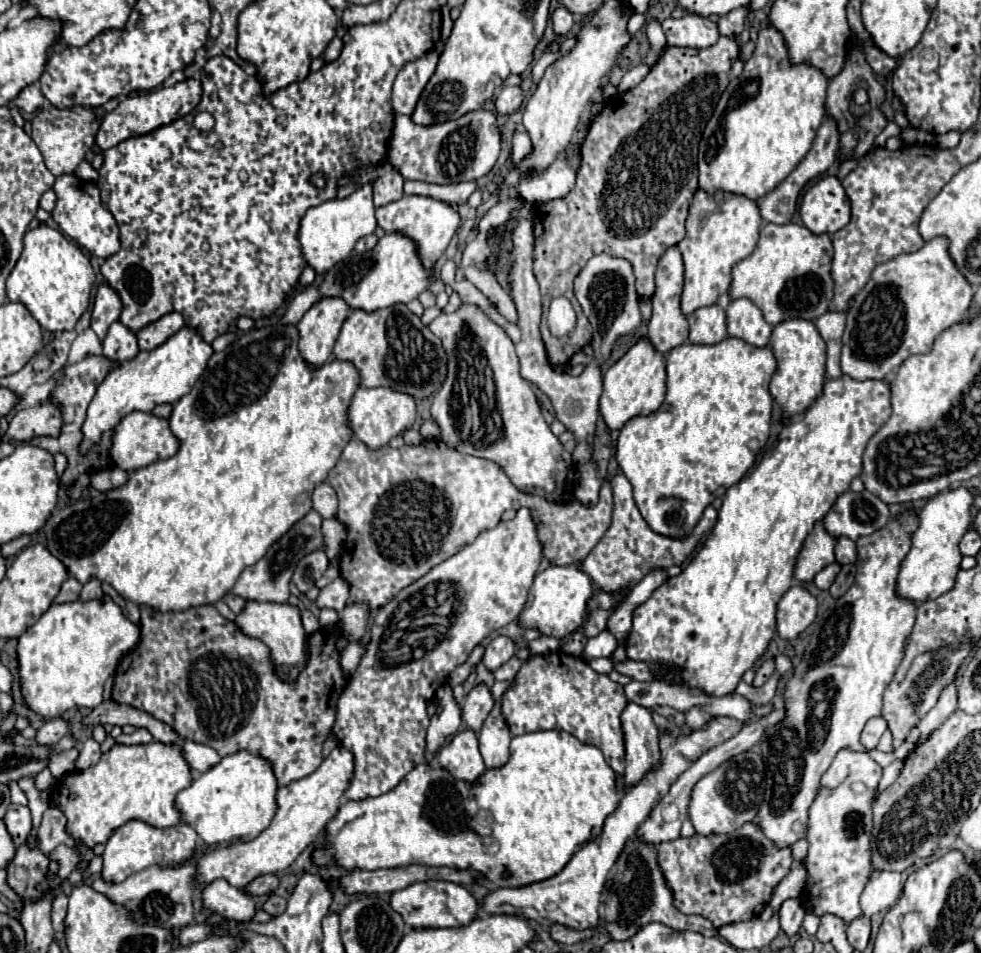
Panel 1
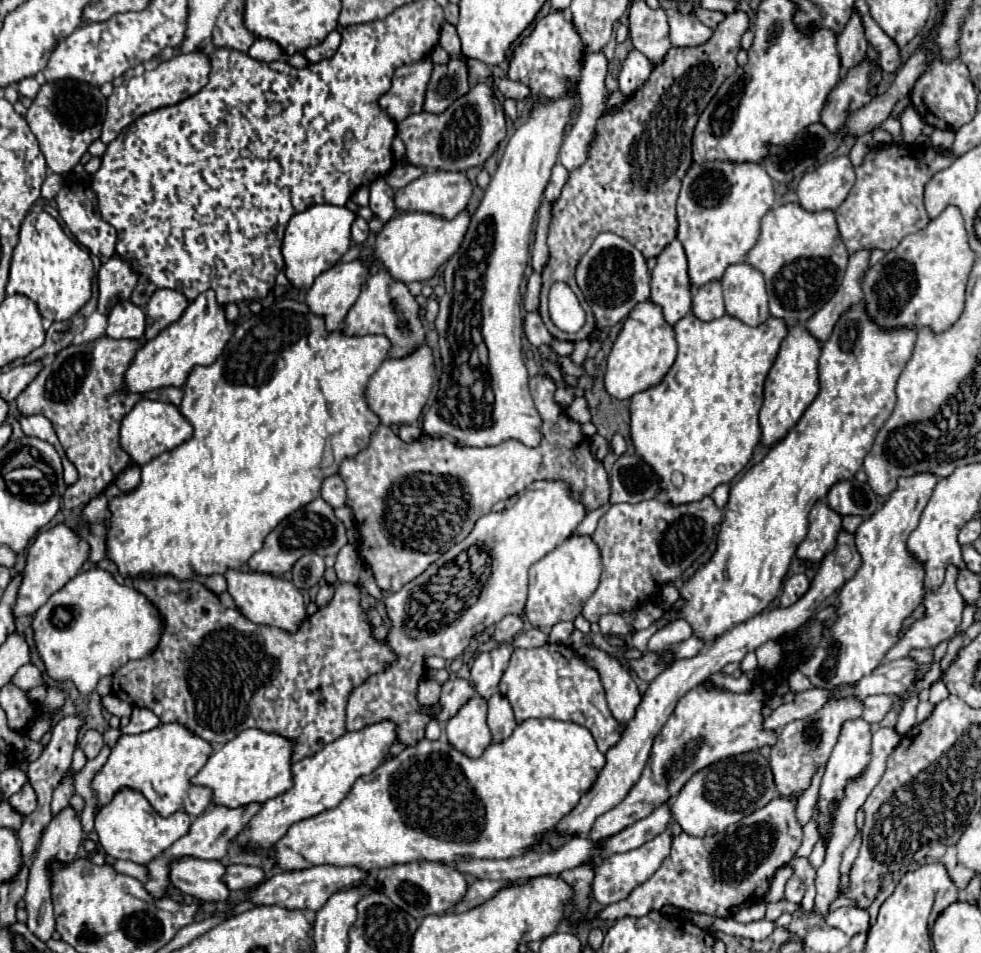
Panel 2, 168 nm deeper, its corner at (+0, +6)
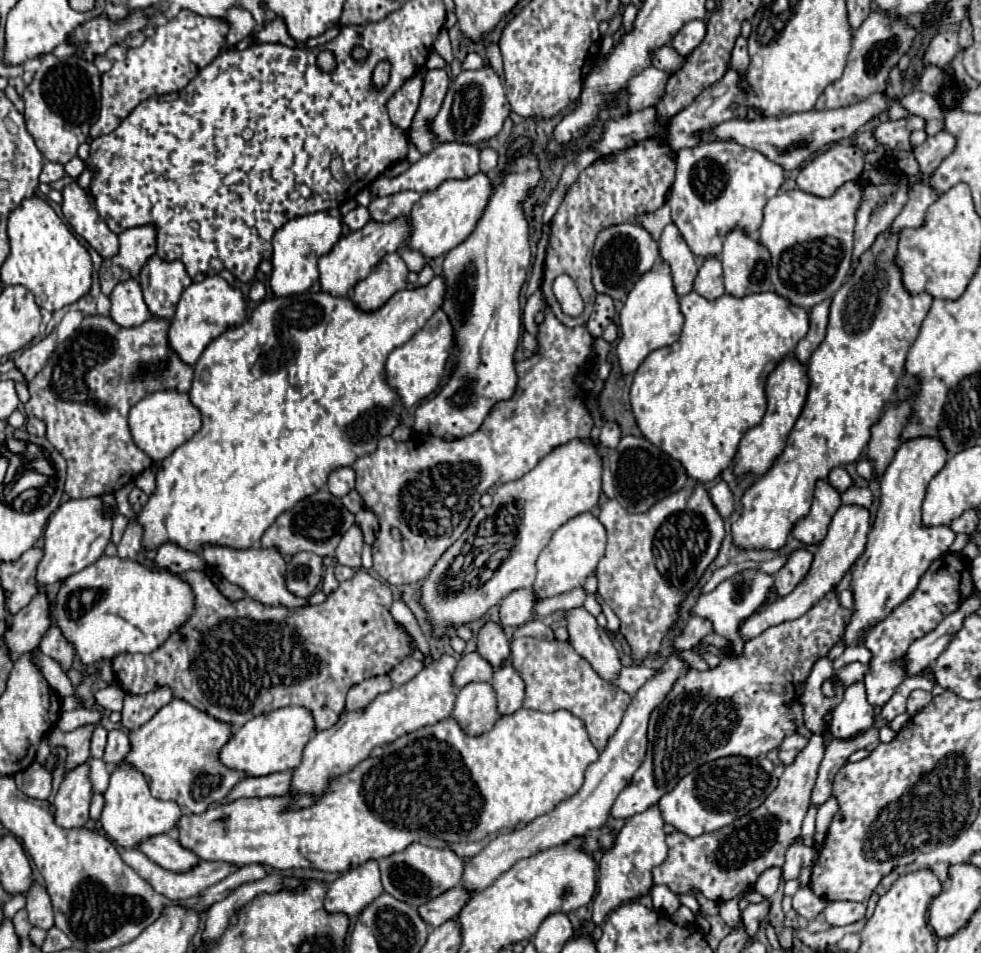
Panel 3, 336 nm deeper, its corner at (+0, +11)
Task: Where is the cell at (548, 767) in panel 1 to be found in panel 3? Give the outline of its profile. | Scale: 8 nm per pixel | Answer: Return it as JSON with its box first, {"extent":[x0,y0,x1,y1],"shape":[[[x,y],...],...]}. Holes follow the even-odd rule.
{"extent":[178,709,598,873],"shape":[[[518,709],[512,715],[502,715],[494,729],[480,735],[480,737],[468,737],[454,719],[444,719],[438,721],[434,725],[426,725],[418,731],[412,731],[396,741],[392,741],[390,745],[386,745],[384,755],[382,757],[370,757],[364,759],[362,763],[356,765],[354,771],[342,775],[340,779],[332,781],[330,791],[312,807],[300,809],[300,811],[286,811],[286,807],[292,803],[292,797],[284,795],[284,797],[264,797],[264,799],[238,799],[230,805],[216,805],[210,807],[206,813],[202,815],[182,815],[182,819],[178,821],[178,831],[180,837],[178,841],[188,847],[190,851],[194,851],[202,861],[226,861],[226,863],[234,863],[234,865],[252,865],[252,863],[260,863],[260,865],[270,865],[274,869],[304,869],[304,867],[314,867],[320,871],[336,871],[336,873],[344,873],[352,867],[358,867],[370,859],[382,859],[382,857],[390,857],[392,853],[400,853],[404,851],[410,843],[418,841],[422,845],[428,847],[440,847],[446,849],[448,845],[454,843],[466,843],[466,841],[484,841],[490,843],[492,839],[496,839],[500,833],[512,831],[518,827],[518,823],[530,823],[534,821],[538,815],[544,815],[546,811],[552,811],[558,803],[562,803],[564,799],[570,799],[572,795],[578,793],[578,789],[582,787],[584,781],[584,771],[590,763],[594,763],[598,759],[598,751],[592,745],[588,731],[582,723],[582,719],[574,717],[570,711],[554,711],[554,713],[542,713],[542,711],[534,711],[534,709]],[[222,817],[228,817],[226,821],[222,821]]]}

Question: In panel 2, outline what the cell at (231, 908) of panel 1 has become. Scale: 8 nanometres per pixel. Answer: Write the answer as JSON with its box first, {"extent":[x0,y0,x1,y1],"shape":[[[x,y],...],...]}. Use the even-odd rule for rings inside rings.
{"extent":[170,856,230,902],"shape":[[[192,856],[174,858],[170,862],[170,882],[198,902],[226,900],[230,890],[222,884],[224,866],[218,860],[200,860]]]}

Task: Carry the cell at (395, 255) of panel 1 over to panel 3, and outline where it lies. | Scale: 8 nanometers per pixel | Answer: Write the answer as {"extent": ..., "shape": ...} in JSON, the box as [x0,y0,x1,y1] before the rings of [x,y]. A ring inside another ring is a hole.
{"extent":[406,173,492,259],"shape":[[[476,173],[474,177],[468,177],[464,181],[458,179],[444,181],[436,191],[424,193],[414,203],[412,213],[408,215],[410,223],[410,239],[406,241],[408,247],[424,255],[426,259],[446,255],[450,249],[454,249],[472,233],[490,195],[492,195],[492,185],[484,173]]]}

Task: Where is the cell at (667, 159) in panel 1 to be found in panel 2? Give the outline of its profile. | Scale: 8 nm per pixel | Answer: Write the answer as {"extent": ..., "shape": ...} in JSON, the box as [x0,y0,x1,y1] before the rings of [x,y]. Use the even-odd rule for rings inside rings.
{"extent":[540,10,750,342],"shape":[[[736,10],[732,14],[726,14],[726,18],[716,26],[716,30],[708,42],[694,46],[694,48],[670,48],[664,62],[654,66],[648,82],[626,100],[624,108],[618,112],[602,114],[602,118],[598,120],[596,138],[592,142],[588,160],[580,168],[570,172],[570,178],[562,188],[562,196],[554,202],[554,208],[552,208],[552,222],[550,222],[550,232],[548,232],[550,260],[548,260],[546,268],[542,270],[540,316],[554,338],[578,342],[578,340],[588,338],[592,334],[592,330],[596,328],[594,314],[580,290],[574,290],[574,294],[578,294],[578,300],[580,300],[582,308],[586,310],[586,324],[582,326],[582,330],[578,330],[576,334],[566,334],[566,332],[558,330],[548,316],[550,286],[556,280],[562,280],[570,286],[570,280],[574,280],[576,264],[592,246],[596,234],[614,232],[614,234],[626,238],[630,244],[634,244],[646,256],[646,260],[652,256],[658,256],[666,248],[666,244],[670,244],[676,238],[676,232],[678,232],[676,198],[680,192],[682,176],[686,174],[686,170],[692,164],[692,142],[690,140],[692,140],[694,124],[698,122],[698,116],[702,114],[706,104],[712,100],[712,96],[716,94],[720,84],[728,78],[728,74],[732,74],[736,70],[736,54],[740,50],[740,38],[748,30],[748,24],[750,24],[748,14]]]}

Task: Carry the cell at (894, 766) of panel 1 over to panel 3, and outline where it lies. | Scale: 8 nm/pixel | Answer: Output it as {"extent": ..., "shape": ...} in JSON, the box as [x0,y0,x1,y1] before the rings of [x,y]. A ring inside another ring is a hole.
{"extent":[824,901,866,925],"shape":[[[830,901],[824,909],[824,919],[830,925],[850,925],[856,923],[864,917],[866,913],[866,903],[856,903],[856,901]]]}

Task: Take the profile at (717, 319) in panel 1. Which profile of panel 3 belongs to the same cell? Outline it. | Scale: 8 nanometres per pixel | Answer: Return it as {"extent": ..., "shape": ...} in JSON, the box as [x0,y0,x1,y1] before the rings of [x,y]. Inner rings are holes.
{"extent":[694,259,724,299],"shape":[[[704,259],[700,271],[694,279],[694,291],[698,291],[698,295],[702,295],[704,299],[718,299],[724,295],[720,261]]]}

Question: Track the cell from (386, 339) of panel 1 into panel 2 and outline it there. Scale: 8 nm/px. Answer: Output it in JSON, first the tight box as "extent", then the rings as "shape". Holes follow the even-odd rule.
{"extent":[344,270,426,358],"shape":[[[380,270],[370,274],[362,292],[354,306],[348,310],[344,318],[344,332],[350,336],[364,336],[364,334],[384,334],[392,342],[390,358],[402,358],[410,354],[414,348],[426,342],[426,330],[418,318],[418,302],[410,294],[404,282],[398,282],[390,276],[388,270]]]}

